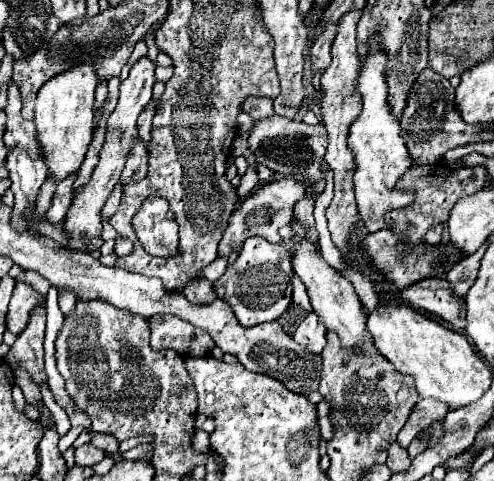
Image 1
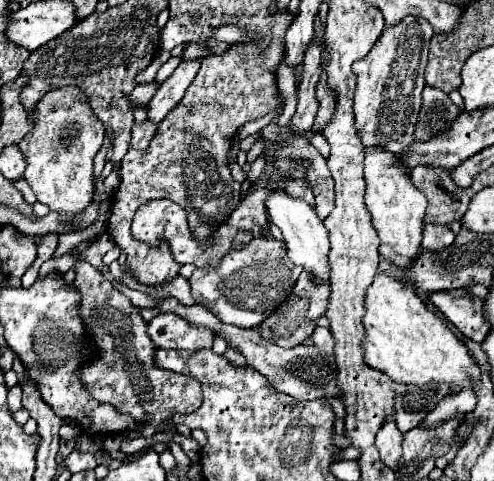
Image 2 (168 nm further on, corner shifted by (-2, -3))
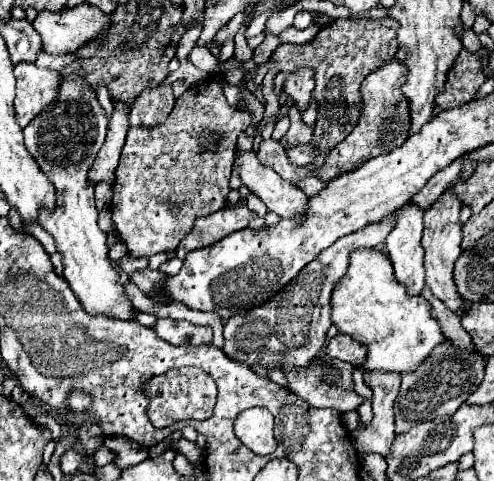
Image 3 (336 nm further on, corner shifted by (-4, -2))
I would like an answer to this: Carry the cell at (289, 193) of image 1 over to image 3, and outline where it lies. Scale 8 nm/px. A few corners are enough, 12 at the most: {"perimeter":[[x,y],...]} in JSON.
{"perimeter":[[246,203],[196,219],[180,241],[178,259],[248,227]]}

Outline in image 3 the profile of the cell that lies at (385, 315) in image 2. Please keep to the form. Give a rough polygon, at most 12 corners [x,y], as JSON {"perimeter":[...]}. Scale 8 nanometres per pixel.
{"perimeter":[[380,249],[354,251],[332,323],[364,367],[412,373],[446,341]]}

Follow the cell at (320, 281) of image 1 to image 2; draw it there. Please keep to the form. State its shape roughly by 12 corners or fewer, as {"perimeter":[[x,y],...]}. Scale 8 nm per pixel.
{"perimeter":[[282,188],[264,200],[288,258],[318,282],[330,274],[328,230]]}

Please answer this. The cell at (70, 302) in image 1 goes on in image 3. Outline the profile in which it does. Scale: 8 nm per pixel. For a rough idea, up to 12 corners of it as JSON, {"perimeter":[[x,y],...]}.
{"perimeter":[[84,73],[24,127],[56,189],[38,223],[88,313],[130,319],[88,171],[106,115]]}

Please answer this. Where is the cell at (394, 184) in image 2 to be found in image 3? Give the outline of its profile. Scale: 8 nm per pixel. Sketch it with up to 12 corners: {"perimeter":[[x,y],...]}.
{"perimeter":[[408,203],[382,219],[396,279],[408,295],[424,289],[424,209]]}

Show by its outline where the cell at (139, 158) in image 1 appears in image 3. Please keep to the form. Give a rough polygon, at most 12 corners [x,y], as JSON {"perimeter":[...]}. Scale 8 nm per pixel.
{"perimeter":[[170,85],[134,101],[130,127],[156,127],[174,109]]}

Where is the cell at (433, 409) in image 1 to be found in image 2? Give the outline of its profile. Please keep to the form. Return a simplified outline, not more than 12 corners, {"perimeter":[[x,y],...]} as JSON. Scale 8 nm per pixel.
{"perimeter":[[472,388],[444,398],[422,424],[468,414],[476,406]]}

